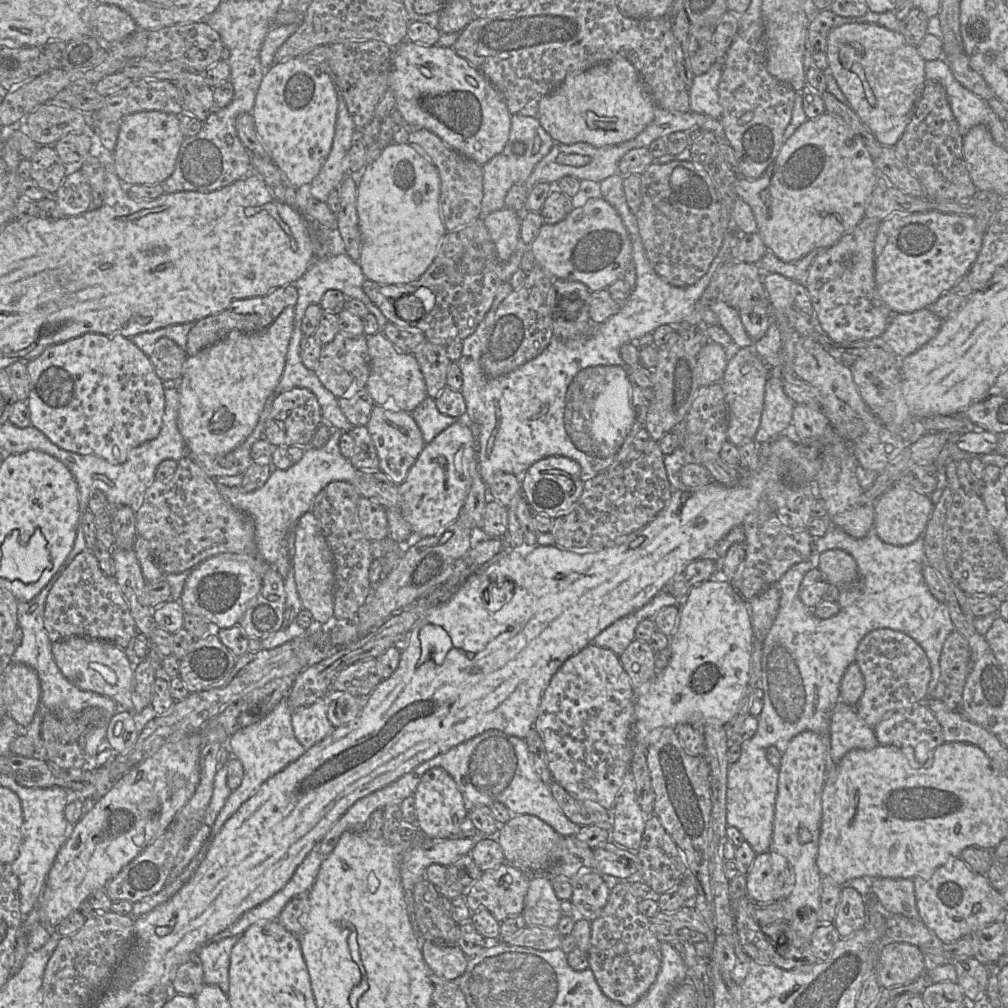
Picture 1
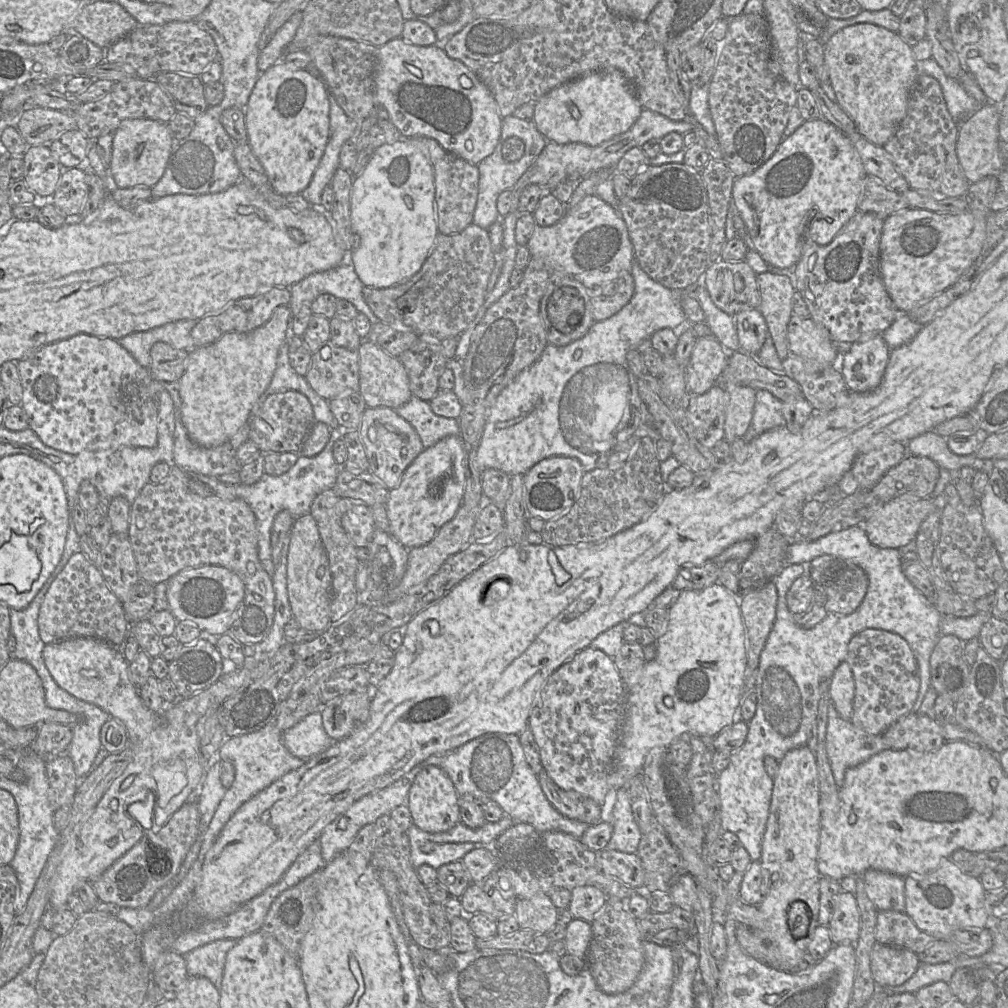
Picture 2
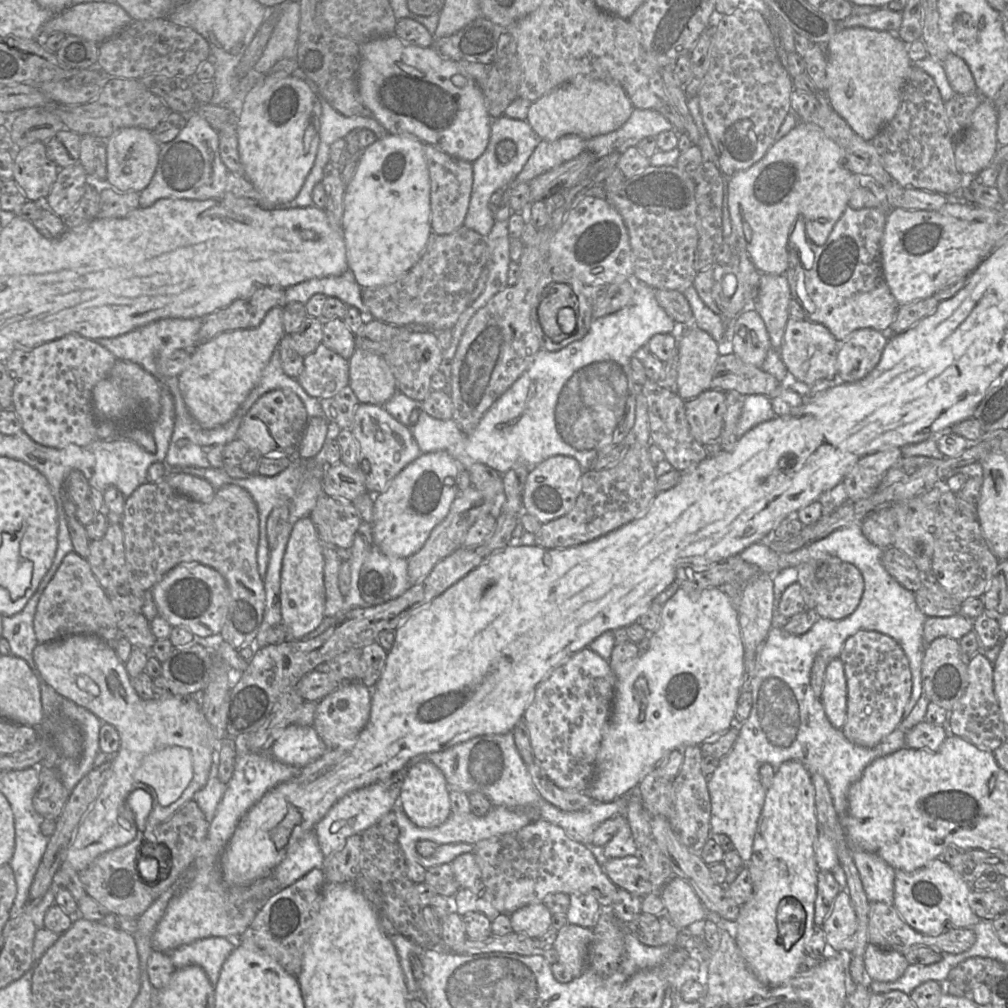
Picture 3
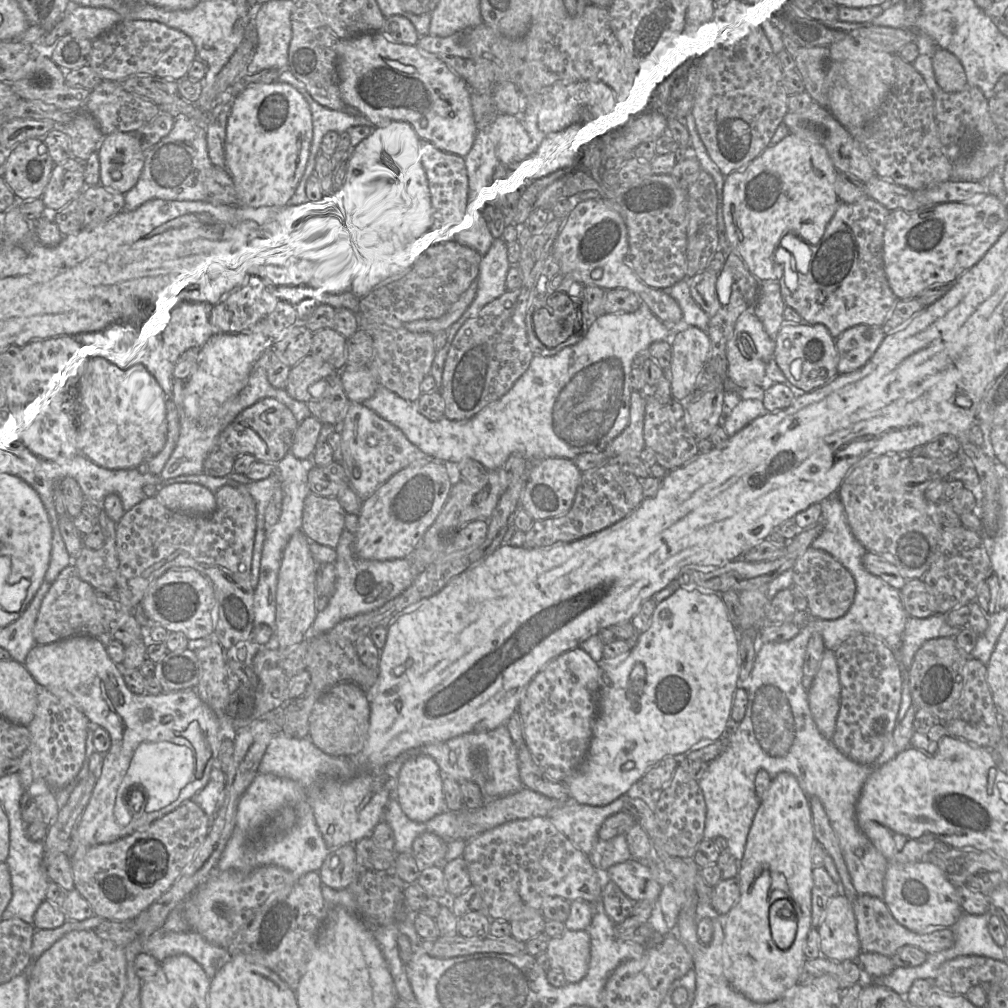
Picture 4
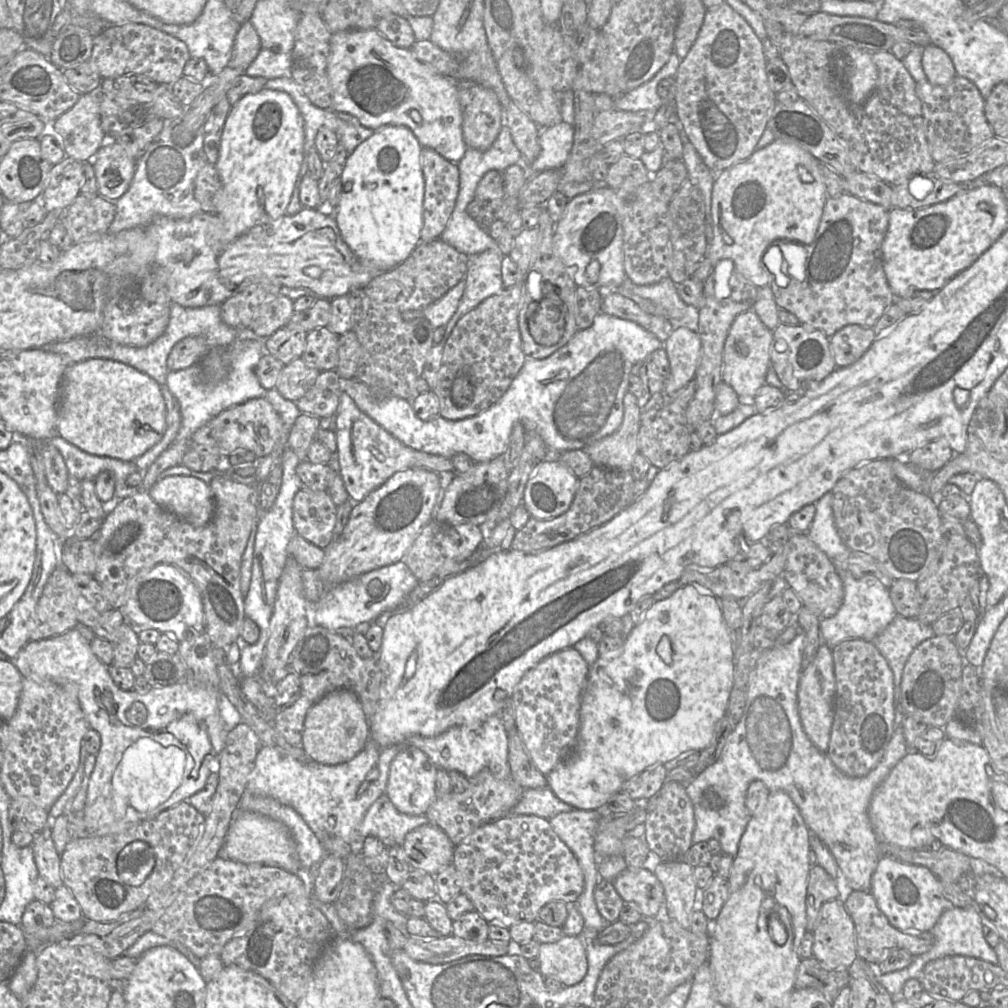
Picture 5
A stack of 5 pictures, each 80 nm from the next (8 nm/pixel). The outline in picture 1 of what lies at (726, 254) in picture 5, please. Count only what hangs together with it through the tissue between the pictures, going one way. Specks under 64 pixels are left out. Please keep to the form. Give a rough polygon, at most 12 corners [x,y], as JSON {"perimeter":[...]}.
{"perimeter":[[825,112],[757,179],[739,176],[768,251],[793,262],[865,217],[879,175]]}

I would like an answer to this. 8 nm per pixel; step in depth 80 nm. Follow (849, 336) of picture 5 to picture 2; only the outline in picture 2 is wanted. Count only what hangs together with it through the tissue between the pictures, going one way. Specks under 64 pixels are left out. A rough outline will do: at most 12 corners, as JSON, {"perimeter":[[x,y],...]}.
{"perimeter":[[882,335],[852,343],[841,357],[848,389],[882,382],[890,350]]}

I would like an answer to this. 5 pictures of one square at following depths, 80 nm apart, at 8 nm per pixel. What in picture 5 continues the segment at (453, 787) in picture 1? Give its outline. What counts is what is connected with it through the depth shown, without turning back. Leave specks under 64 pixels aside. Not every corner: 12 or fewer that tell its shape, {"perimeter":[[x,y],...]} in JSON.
{"perimeter":[[406,747],[391,762],[385,793],[402,813],[425,815],[437,769]]}

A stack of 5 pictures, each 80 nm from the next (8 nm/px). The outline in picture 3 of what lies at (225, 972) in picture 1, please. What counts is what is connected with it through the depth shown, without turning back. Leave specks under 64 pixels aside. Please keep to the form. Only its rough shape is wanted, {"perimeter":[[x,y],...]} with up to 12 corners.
{"perimeter":[[209,937],[166,954],[176,968],[200,966],[214,986],[235,939]]}

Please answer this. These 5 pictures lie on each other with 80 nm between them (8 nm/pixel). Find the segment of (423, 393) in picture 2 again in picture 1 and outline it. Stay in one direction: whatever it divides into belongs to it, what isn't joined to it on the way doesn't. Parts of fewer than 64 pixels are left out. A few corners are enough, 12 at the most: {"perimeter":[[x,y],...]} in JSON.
{"perimeter":[[430,341],[413,352],[427,395],[446,388],[453,363],[446,346]]}

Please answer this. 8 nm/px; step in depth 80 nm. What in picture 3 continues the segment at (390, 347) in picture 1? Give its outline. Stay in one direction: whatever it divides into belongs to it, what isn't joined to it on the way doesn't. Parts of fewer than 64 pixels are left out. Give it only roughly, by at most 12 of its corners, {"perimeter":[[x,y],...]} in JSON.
{"perimeter":[[356,349],[349,387],[360,403],[381,406],[398,391],[383,356]]}

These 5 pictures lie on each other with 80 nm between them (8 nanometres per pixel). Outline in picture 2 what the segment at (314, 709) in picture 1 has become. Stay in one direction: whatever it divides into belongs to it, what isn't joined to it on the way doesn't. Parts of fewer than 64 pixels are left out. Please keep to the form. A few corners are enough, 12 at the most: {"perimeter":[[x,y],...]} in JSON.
{"perimeter":[[320,709],[285,730],[282,740],[302,759],[320,754],[334,741]]}

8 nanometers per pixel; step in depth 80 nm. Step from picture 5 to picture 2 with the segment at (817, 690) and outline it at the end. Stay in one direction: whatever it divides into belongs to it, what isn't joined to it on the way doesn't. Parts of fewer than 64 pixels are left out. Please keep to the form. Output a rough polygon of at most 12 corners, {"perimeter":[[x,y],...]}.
{"perimeter":[[841,662],[829,685],[832,703],[842,719],[851,720],[855,681]]}

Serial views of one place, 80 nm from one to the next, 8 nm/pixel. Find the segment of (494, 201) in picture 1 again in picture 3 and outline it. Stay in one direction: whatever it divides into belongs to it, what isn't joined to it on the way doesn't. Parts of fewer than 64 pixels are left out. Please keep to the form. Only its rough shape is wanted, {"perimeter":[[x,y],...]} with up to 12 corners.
{"perimeter":[[492,120],[472,162],[463,226],[487,237],[489,201],[518,176],[540,142],[526,120]]}

